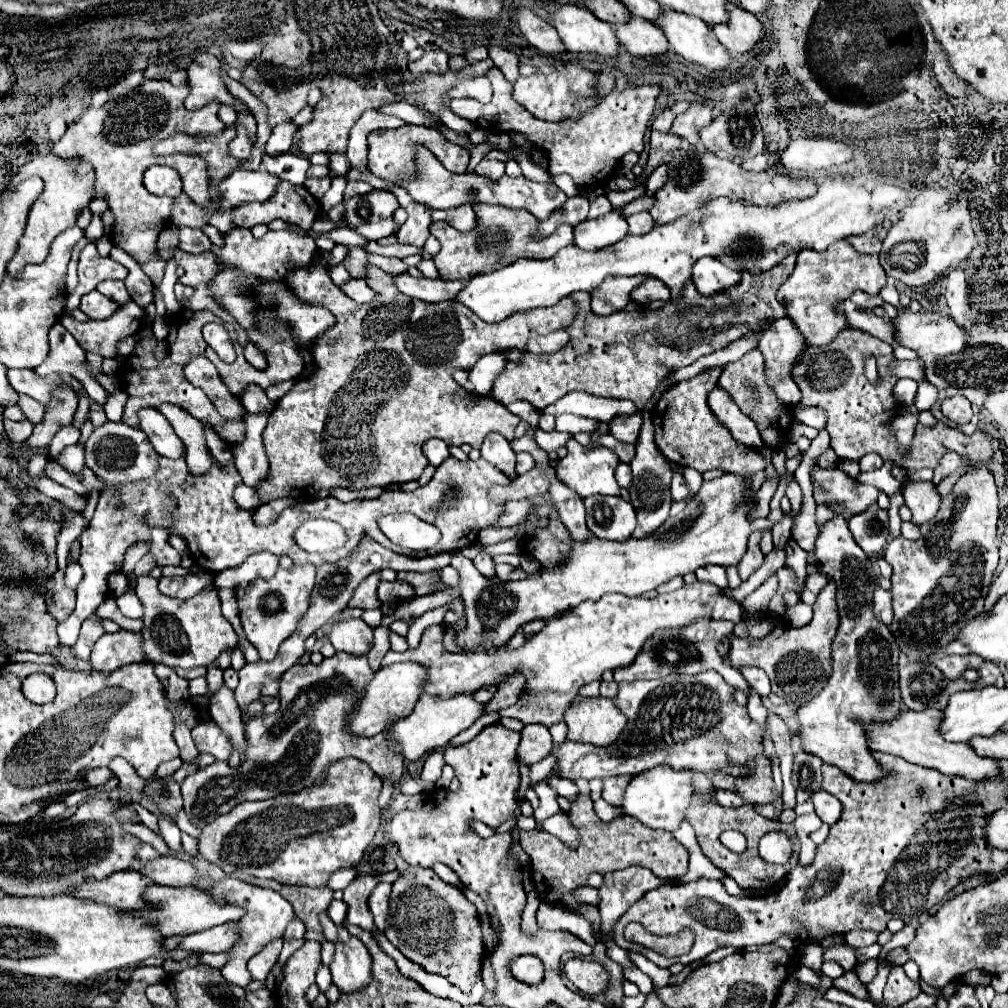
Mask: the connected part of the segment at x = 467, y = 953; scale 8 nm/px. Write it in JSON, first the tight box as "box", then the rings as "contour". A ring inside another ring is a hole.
{"box":[386,851,486,993],"contour":[[[392,851],[392,857],[402,875],[392,885],[386,939],[412,963],[418,963],[428,973],[446,977],[460,991],[470,993],[472,985],[478,981],[486,951],[476,907],[456,887],[444,883],[432,869],[410,867],[396,851]]]}

